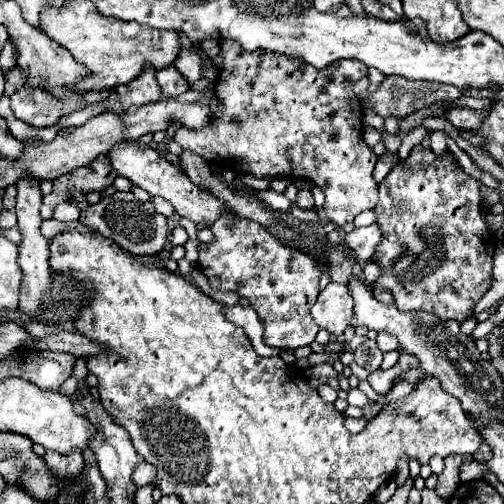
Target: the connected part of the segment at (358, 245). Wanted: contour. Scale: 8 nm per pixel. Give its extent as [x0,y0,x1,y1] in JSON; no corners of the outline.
[346,223,382,262]

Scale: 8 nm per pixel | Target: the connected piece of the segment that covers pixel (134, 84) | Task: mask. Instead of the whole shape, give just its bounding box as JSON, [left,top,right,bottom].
[116,67,160,109]

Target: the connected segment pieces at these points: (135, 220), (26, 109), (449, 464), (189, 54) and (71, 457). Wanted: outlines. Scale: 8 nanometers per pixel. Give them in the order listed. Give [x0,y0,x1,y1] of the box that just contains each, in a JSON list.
[[78,191,168,255],[10,87,62,127],[436,455,462,495],[174,33,202,87],[44,451,84,479]]

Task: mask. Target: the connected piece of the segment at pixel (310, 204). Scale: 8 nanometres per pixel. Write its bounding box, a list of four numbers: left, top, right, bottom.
[296,189,316,209]

